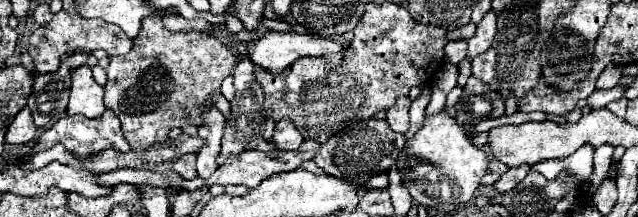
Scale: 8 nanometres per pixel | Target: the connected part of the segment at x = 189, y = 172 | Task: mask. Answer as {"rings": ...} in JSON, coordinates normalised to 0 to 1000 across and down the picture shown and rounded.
{"rings":[[[290,710],[290,719],[284,719],[281,737],[274,737],[274,747],[271,747],[268,783],[271,783],[271,793],[277,793],[284,820],[299,829],[299,820],[306,820],[306,811],[309,811],[306,737],[309,737],[309,719],[306,719],[306,710]]]}

